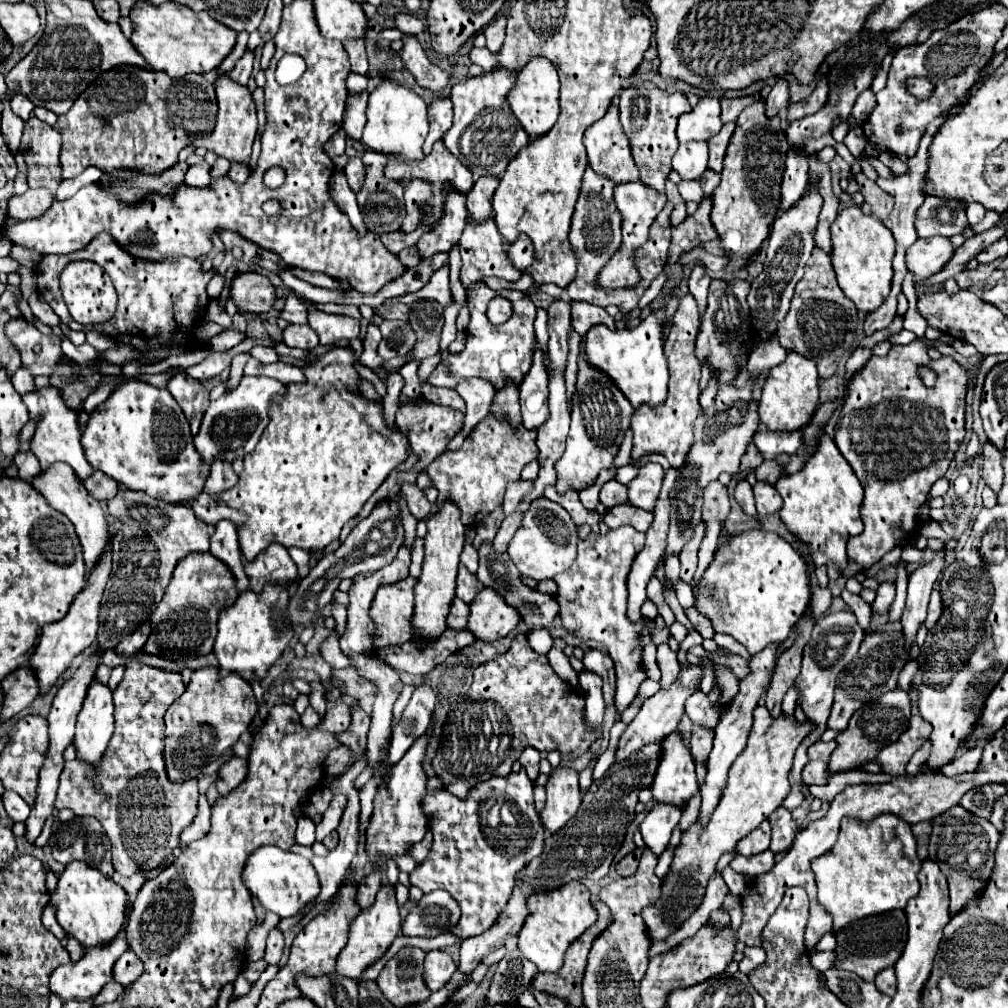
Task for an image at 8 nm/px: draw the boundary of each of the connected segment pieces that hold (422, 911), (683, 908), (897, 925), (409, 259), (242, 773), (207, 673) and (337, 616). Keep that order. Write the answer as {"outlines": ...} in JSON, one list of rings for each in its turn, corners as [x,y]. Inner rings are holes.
{"outlines":[[[[432,891],[424,895],[402,923],[404,935],[436,937],[450,931],[460,921],[460,907],[448,891]]],[[[766,707],[754,709],[754,725],[750,729],[748,745],[732,763],[728,773],[728,785],[722,791],[722,797],[710,815],[708,823],[702,825],[694,821],[684,833],[680,845],[674,849],[674,859],[668,875],[662,879],[660,897],[642,909],[642,917],[646,923],[646,931],[652,943],[668,939],[702,903],[706,885],[710,877],[714,877],[718,859],[736,849],[736,843],[754,831],[790,793],[788,773],[792,769],[792,757],[800,741],[806,737],[812,725],[806,721],[798,725],[792,719],[780,715],[774,719]]],[[[902,909],[854,921],[852,925],[848,925],[840,933],[836,933],[836,941],[838,941],[838,945],[834,949],[838,955],[836,967],[854,971],[864,981],[874,981],[878,971],[896,965],[896,961],[900,959],[900,955],[904,951],[906,939],[908,939],[908,921],[906,921],[906,913]]],[[[406,247],[404,251],[398,253],[398,259],[404,267],[416,267],[420,263],[420,255],[418,255],[416,247]]],[[[236,755],[220,765],[218,777],[216,777],[216,789],[220,795],[230,793],[234,787],[242,783],[242,779],[246,777],[246,765],[248,765],[246,759],[236,757]]],[[[202,667],[192,673],[186,693],[166,711],[166,771],[172,781],[198,777],[202,767],[216,761],[240,739],[258,711],[258,701],[248,681],[238,673],[220,677],[218,667]]],[[[334,601],[334,603],[332,603],[332,617],[334,617],[334,621],[336,621],[334,633],[336,633],[336,637],[340,637],[340,635],[346,631],[346,607]]]]}

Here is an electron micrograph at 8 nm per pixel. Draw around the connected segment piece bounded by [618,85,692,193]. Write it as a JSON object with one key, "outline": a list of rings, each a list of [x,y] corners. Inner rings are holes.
{"outline":[[[656,85],[648,87],[626,87],[620,93],[620,121],[624,133],[632,141],[632,155],[640,169],[640,181],[648,187],[654,187],[659,193],[665,193],[666,177],[672,171],[672,157],[678,149],[676,139],[676,121],[682,113],[690,111],[690,103],[682,91],[668,93]]]}

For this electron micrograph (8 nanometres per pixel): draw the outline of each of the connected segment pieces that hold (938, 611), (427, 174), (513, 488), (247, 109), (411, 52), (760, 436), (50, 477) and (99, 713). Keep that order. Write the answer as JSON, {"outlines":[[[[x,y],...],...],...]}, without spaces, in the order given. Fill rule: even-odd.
{"outlines":[[[[938,589],[932,591],[932,599],[930,599],[930,605],[928,605],[928,617],[926,617],[926,629],[932,631],[934,625],[938,623],[938,619],[942,617],[942,611],[944,611],[944,603],[942,603],[942,595]]],[[[436,141],[434,149],[430,155],[424,155],[420,161],[404,161],[400,157],[388,157],[388,165],[386,165],[386,177],[390,179],[412,179],[412,177],[420,177],[426,181],[432,181],[434,189],[436,189],[436,197],[432,199],[432,209],[428,213],[428,219],[422,223],[434,223],[440,217],[442,211],[442,201],[440,201],[440,191],[444,183],[452,183],[452,187],[460,189],[462,193],[468,193],[468,189],[472,187],[474,179],[472,173],[456,159],[452,157],[452,153],[448,149],[444,149],[444,141]]],[[[518,480],[508,483],[502,507],[506,516],[513,513],[519,506],[523,494],[533,487],[534,480]]],[[[222,73],[216,83],[216,97],[218,97],[218,121],[214,131],[204,137],[204,139],[194,139],[190,145],[196,148],[206,147],[208,151],[214,151],[216,155],[222,155],[230,161],[240,161],[240,163],[248,163],[250,159],[250,151],[252,151],[252,143],[256,137],[256,129],[258,129],[258,119],[256,119],[256,105],[252,99],[252,93],[246,85],[236,83],[234,79],[230,79],[228,73]]],[[[404,33],[402,35],[402,43],[404,45],[402,45],[400,57],[402,57],[404,67],[416,77],[416,81],[422,87],[428,87],[430,91],[434,91],[436,95],[440,95],[444,91],[444,87],[446,87],[448,73],[428,61],[428,57],[426,57],[422,45],[418,43],[416,35]]],[[[802,429],[792,433],[770,433],[770,431],[756,431],[754,443],[758,451],[764,455],[764,459],[774,459],[778,453],[796,453],[802,449]]],[[[54,463],[50,465],[46,471],[40,471],[36,477],[32,477],[32,487],[48,501],[50,507],[54,507],[56,511],[64,513],[76,527],[76,533],[80,537],[82,543],[82,551],[84,551],[84,561],[88,565],[86,573],[92,571],[92,567],[96,565],[100,553],[104,551],[106,543],[108,543],[108,517],[102,511],[102,503],[96,501],[82,485],[82,481],[76,477],[76,473],[72,469],[68,469],[68,465],[64,463]]],[[[92,679],[76,721],[74,745],[78,759],[96,765],[114,731],[114,701],[108,685]]]]}

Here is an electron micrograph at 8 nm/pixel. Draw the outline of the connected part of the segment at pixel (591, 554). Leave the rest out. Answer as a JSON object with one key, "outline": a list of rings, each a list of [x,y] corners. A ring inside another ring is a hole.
{"outline":[[[620,527],[614,531],[608,531],[608,535],[588,535],[588,539],[578,541],[578,557],[576,557],[574,565],[554,577],[554,581],[558,585],[554,597],[558,603],[558,615],[562,619],[562,625],[582,641],[602,645],[604,649],[608,649],[610,657],[614,659],[616,677],[618,677],[618,681],[616,681],[616,709],[618,711],[624,711],[632,703],[632,699],[638,693],[640,683],[646,679],[646,673],[640,665],[642,647],[638,645],[638,635],[642,631],[642,625],[632,625],[626,615],[628,598],[626,577],[630,573],[630,565],[632,565],[636,553],[642,547],[644,547],[644,533],[640,533],[632,527]]]}

